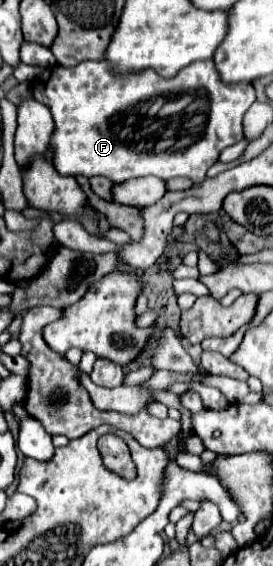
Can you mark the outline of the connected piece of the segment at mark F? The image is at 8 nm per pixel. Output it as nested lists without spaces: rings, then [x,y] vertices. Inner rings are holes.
[[[212,59],[190,63],[172,79],[158,77],[152,69],[116,77],[108,71],[106,61],[84,61],[72,69],[54,65],[44,69],[34,81],[32,95],[50,109],[54,119],[54,131],[50,135],[54,169],[60,175],[70,177],[110,177],[114,183],[146,175],[162,177],[164,181],[172,177],[188,177],[194,185],[202,183],[220,151],[244,137],[242,117],[256,101],[252,83],[222,83]],[[118,91],[122,91],[126,99],[120,101]]]

